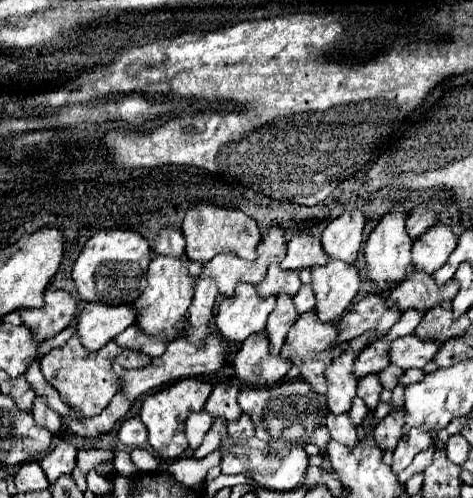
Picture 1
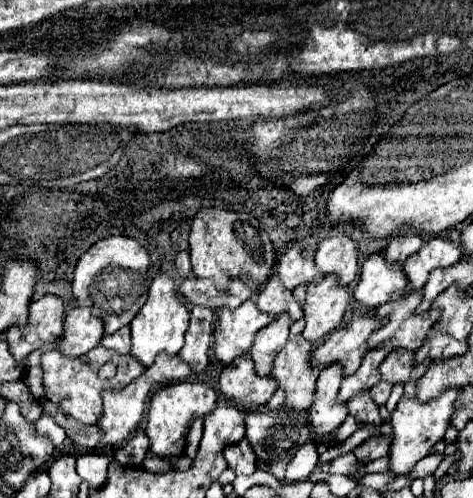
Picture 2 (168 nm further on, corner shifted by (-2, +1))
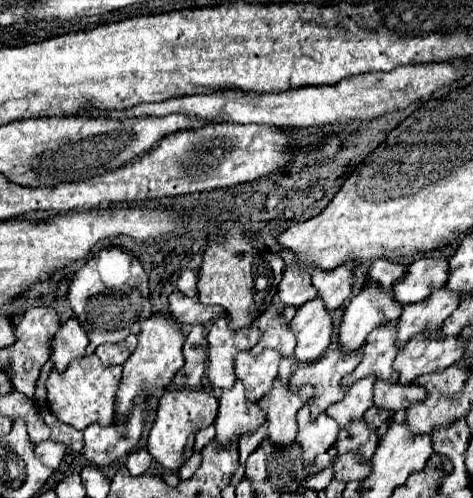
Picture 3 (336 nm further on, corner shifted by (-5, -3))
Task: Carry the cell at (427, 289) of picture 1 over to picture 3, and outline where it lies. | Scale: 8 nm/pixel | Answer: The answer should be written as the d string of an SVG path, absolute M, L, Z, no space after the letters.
M383 323L377 329L373 329L365 341L361 363L351 375L347 375L343 385L349 387L351 383L355 383L355 379L361 379L363 375L375 375L377 379L391 379L393 361L399 349L395 335L397 335L395 323Z

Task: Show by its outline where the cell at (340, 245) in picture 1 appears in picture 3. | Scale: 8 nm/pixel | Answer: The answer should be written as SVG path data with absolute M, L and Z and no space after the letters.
M339 265L331 271L313 269L311 275L313 287L319 291L319 297L323 299L325 307L329 307L329 311L341 307L341 303L351 295L353 273L345 265Z

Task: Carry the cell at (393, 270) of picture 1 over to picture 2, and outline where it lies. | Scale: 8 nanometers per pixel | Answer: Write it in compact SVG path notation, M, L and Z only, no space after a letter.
M382 253L370 255L362 263L360 283L354 289L354 301L362 307L362 311L372 311L378 305L392 303L406 293L406 277L404 271L392 267Z

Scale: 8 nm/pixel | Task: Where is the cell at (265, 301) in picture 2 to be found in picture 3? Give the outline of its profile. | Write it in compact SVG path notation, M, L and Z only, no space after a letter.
M271 303L255 321L255 325L263 331L263 337L259 339L259 343L253 347L255 353L273 347L281 351L281 357L289 357L293 355L295 349L295 335L289 329L289 325L283 323L283 305L281 303Z

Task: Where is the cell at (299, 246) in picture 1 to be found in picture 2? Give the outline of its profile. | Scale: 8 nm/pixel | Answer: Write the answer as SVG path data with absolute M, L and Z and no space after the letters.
M300 245L290 247L280 257L276 273L282 281L282 285L290 291L294 291L298 285L320 283L320 279L322 279L322 275L318 273L318 269L314 265L314 253Z

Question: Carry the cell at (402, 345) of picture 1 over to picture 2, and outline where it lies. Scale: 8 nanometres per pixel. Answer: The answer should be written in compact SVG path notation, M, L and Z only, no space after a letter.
M394 351L380 365L380 377L392 385L408 383L416 377L418 367L414 365L414 353L410 351Z

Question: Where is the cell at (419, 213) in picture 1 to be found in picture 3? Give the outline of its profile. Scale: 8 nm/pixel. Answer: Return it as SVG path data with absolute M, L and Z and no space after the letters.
M377 259L369 267L369 279L383 287L391 287L399 277L403 277L407 271L407 265L391 265L389 259Z

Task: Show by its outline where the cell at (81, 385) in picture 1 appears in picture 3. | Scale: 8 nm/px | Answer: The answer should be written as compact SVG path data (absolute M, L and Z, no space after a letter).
M85 355L71 361L63 373L53 369L47 379L47 401L53 415L75 429L85 429L91 423L111 425L115 419L115 393L121 385L121 375L121 365L105 365L97 355Z

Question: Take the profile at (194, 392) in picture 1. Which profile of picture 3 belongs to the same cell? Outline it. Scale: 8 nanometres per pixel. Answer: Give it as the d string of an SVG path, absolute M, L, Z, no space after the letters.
M171 389L165 391L163 397L159 399L157 407L157 417L153 421L149 439L147 439L147 451L153 455L153 459L169 469L169 471L179 471L179 467L189 459L193 453L193 441L195 433L201 427L207 427L215 421L217 417L217 397L201 391L201 389Z

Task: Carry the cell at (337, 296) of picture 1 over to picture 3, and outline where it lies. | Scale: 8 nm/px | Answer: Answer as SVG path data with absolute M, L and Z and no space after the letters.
M317 297L313 301L307 301L303 307L299 307L289 327L297 337L295 357L301 363L307 363L319 359L329 347L333 335L333 317L331 311Z

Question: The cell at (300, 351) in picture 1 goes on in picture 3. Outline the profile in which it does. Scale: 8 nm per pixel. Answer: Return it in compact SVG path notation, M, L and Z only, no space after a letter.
M277 377L273 381L273 389L259 401L261 407L267 411L267 425L269 425L269 435L273 443L279 445L289 445L295 441L297 435L297 411L301 405L311 399L315 389L311 385L305 385L297 391L293 391L291 385L283 385L281 379Z

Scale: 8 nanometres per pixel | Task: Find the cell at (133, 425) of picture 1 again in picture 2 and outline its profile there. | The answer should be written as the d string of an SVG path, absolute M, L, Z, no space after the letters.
M138 431L132 435L130 441L126 441L122 447L114 451L114 459L124 467L138 467L142 465L142 459L146 457L150 447L150 441L144 431Z

